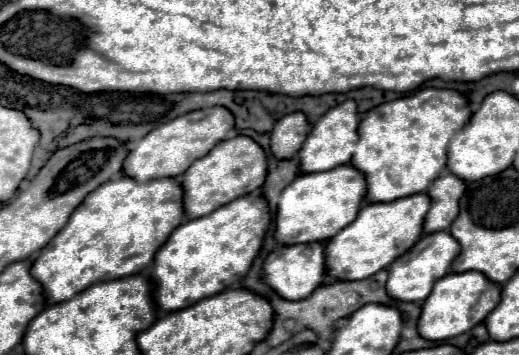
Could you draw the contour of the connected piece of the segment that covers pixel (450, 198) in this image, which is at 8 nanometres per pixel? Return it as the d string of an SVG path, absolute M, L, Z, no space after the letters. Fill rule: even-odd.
M442 174L434 180L434 184L428 188L428 194L432 198L432 206L426 214L424 230L426 232L438 232L448 230L452 220L456 220L460 212L460 198L466 192L466 182L454 174Z

